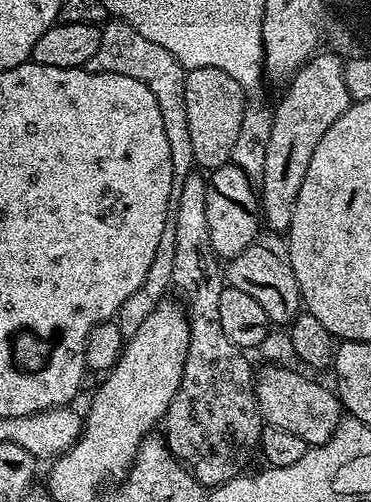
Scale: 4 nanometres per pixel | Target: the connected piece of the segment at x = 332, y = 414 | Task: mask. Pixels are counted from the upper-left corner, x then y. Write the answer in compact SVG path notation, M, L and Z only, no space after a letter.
M263 363L254 378L254 396L258 399L258 411L269 427L288 430L304 438L308 446L328 442L336 430L338 421L343 419L344 409L335 393L322 384L309 380L305 371L281 368L275 364Z

